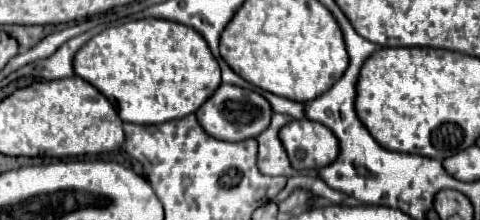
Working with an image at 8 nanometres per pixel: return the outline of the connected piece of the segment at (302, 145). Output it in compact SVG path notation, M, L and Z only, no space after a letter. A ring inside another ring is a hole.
M292 120L280 130L282 146L294 170L320 170L330 166L340 152L338 138L320 122Z

